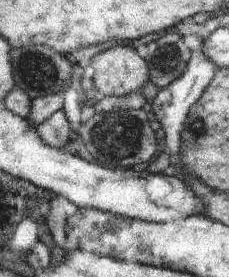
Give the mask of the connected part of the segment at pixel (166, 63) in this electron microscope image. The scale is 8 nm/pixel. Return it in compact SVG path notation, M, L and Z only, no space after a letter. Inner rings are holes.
M167 34L156 41L147 44L146 61L148 68L151 69L151 81L163 89L168 86L173 80L176 80L186 70L187 63L191 58L191 50L186 48L186 44L182 40L180 34Z

